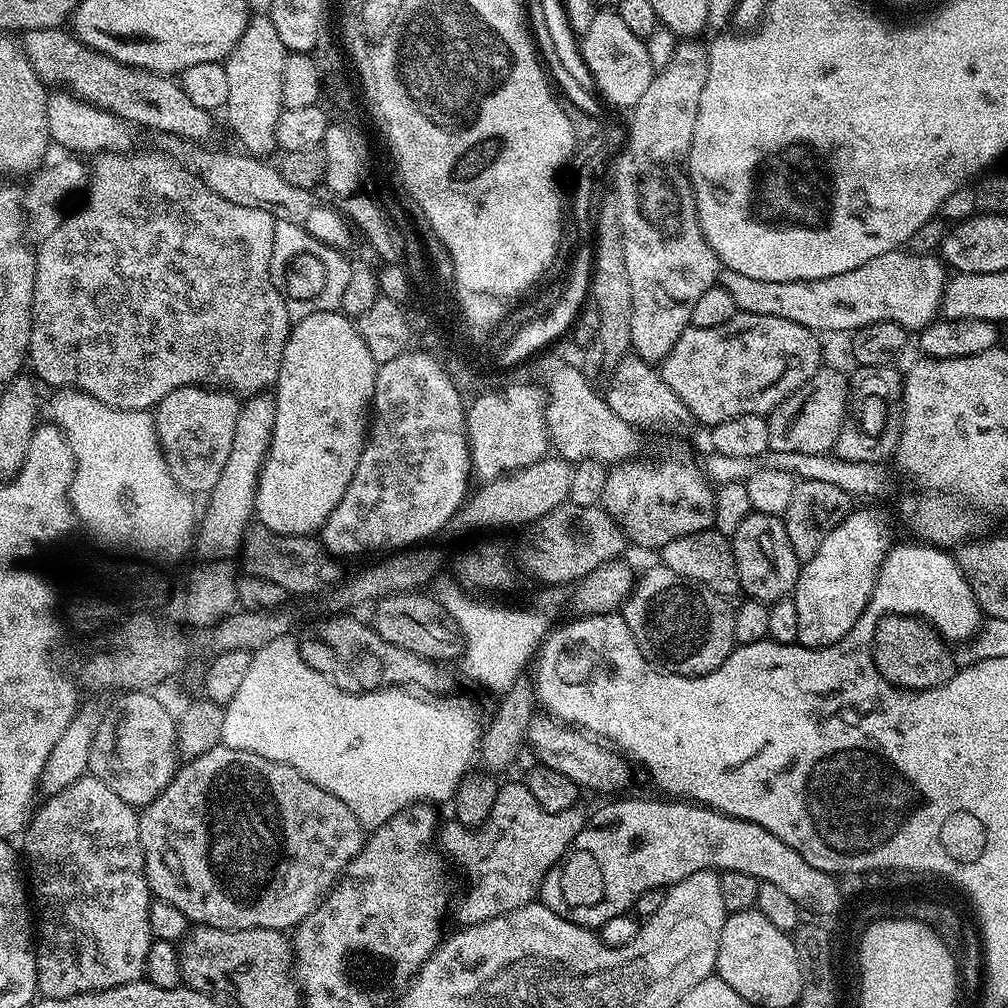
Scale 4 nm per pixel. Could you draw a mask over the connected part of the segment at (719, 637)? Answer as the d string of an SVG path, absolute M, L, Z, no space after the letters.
M659 562L653 563L653 568L648 568L644 573L639 573L638 579L632 585L632 593L625 599L622 605L622 615L626 626L630 626L630 634L634 634L634 642L638 642L638 650L642 650L644 657L653 664L653 666L671 672L674 676L705 676L714 670L718 670L722 666L722 662L726 662L726 658L732 649L737 647L734 638L734 608L725 597L719 596L717 592L711 592L709 588L704 588L700 584L690 582L686 578L682 578L678 574L674 574L674 570L670 570L666 565Z

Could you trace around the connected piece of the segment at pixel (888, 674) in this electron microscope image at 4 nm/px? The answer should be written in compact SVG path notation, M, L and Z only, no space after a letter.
M918 616L882 618L874 630L872 660L876 663L878 674L882 674L886 682L910 692L942 686L958 670L953 649L927 620L921 620Z

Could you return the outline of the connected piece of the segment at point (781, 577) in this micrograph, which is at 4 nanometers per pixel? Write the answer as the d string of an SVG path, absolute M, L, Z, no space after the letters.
M751 511L742 522L738 523L738 528L730 539L732 541L734 562L738 566L740 592L747 599L757 600L771 606L774 601L793 595L796 579L800 577L802 562L794 554L794 546L790 546L790 534L786 534L786 526L780 516Z

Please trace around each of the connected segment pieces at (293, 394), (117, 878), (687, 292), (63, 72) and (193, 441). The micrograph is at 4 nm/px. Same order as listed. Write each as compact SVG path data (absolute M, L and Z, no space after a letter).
M339 310L335 312L315 312L309 316L302 316L291 325L286 350L282 350L282 366L278 370L278 378L274 385L276 397L274 434L270 438L270 446L256 487L254 516L265 528L287 536L312 536L319 533L320 527L326 522L326 518L330 518L330 510L334 510L334 506L338 506L338 502L342 502L342 494L346 494L346 486L350 486L350 478L354 478L358 458L366 443L366 429L370 424L370 405L374 394L377 367L374 358L370 358L370 350L366 350L366 342L362 342L362 334L356 328L355 323Z
M85 774L70 782L66 790L58 790L58 794L47 797L28 821L28 827L22 833L22 868L26 873L26 888L30 893L30 904L34 909L34 947L36 950L36 991L43 998L70 998L74 994L86 994L98 990L110 990L114 986L129 984L144 976L144 962L148 947L153 942L150 923L150 893L144 878L144 855L140 846L138 826L140 820L133 805L122 802L114 790L97 776Z
M684 40L677 43L674 57L667 63L664 68L659 69L651 80L650 86L647 87L646 93L642 94L642 98L638 98L638 102L633 110L633 118L630 121L630 127L626 132L626 147L615 157L616 164L616 192L614 197L615 203L618 205L620 213L620 229L622 230L622 238L624 239L624 253L626 254L626 274L630 278L630 294L632 295L632 313L630 314L630 338L632 339L632 348L635 355L641 356L642 359L649 362L663 362L666 354L670 352L674 346L674 342L678 342L678 338L682 335L685 328L690 325L690 310L694 310L698 297L702 295L702 290L713 287L719 281L722 265L716 251L706 242L706 238L702 234L702 226L700 220L696 216L696 195L692 189L692 181L688 178L686 171L686 154L692 145L694 138L694 122L698 118L698 102L702 96L704 86L706 86L706 77L709 74L709 58L707 47L698 40Z
M62 28L27 32L23 35L22 47L43 82L69 86L73 95L88 104L104 108L137 129L149 128L164 136L181 136L184 140L195 142L208 142L212 136L213 113L202 110L202 106L194 106L194 102L190 102L188 95L183 93L180 84L171 77L118 63L86 47Z
M199 384L170 390L154 409L158 442L164 450L170 474L178 486L189 494L207 494L212 491L230 446L234 446L234 430L238 422L241 401L227 390L205 388Z

